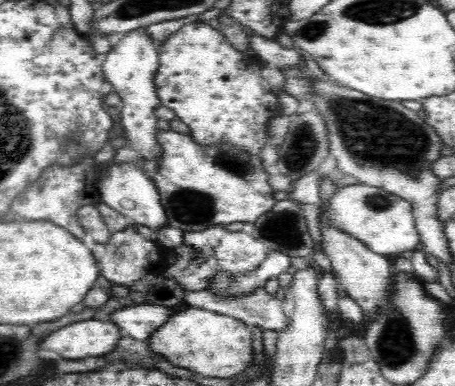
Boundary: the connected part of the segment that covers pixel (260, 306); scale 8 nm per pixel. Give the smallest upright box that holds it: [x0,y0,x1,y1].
[185,287,287,333]

